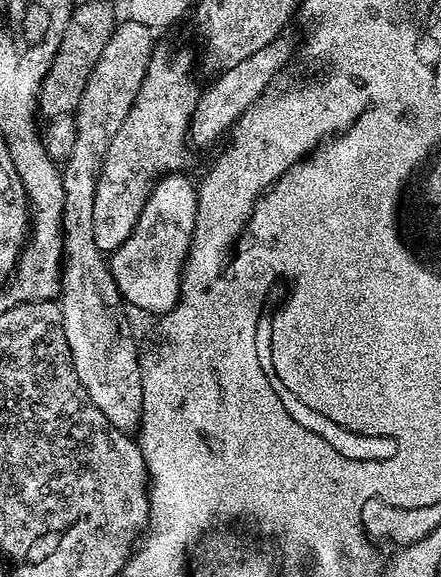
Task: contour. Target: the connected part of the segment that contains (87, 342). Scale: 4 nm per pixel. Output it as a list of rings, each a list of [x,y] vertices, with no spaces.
[[[123,20],[115,24],[112,39],[100,55],[100,63],[88,77],[88,87],[74,115],[77,127],[75,146],[64,162],[62,182],[65,203],[62,212],[64,240],[64,268],[62,271],[62,326],[68,339],[72,363],[84,391],[100,407],[104,419],[120,432],[133,434],[142,424],[144,391],[142,390],[142,361],[138,345],[134,342],[134,329],[130,326],[128,306],[116,287],[107,258],[98,250],[94,238],[92,203],[96,199],[96,183],[108,155],[116,131],[124,127],[132,103],[136,103],[140,83],[156,48],[155,30],[143,23]]]

